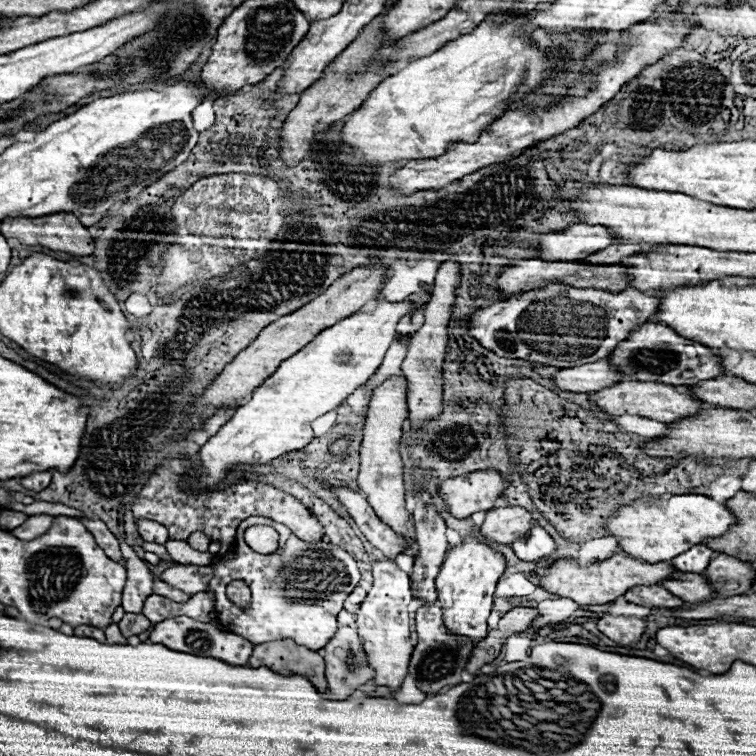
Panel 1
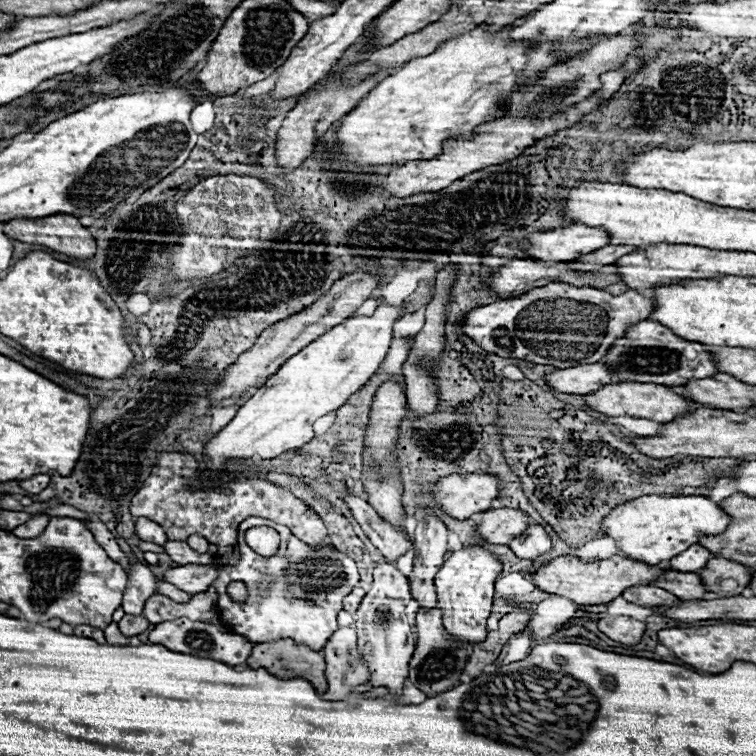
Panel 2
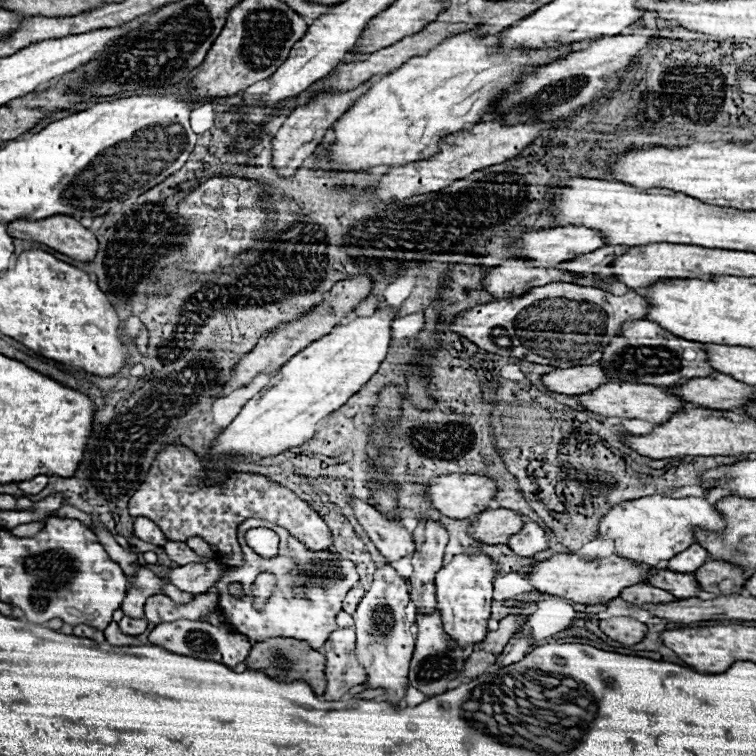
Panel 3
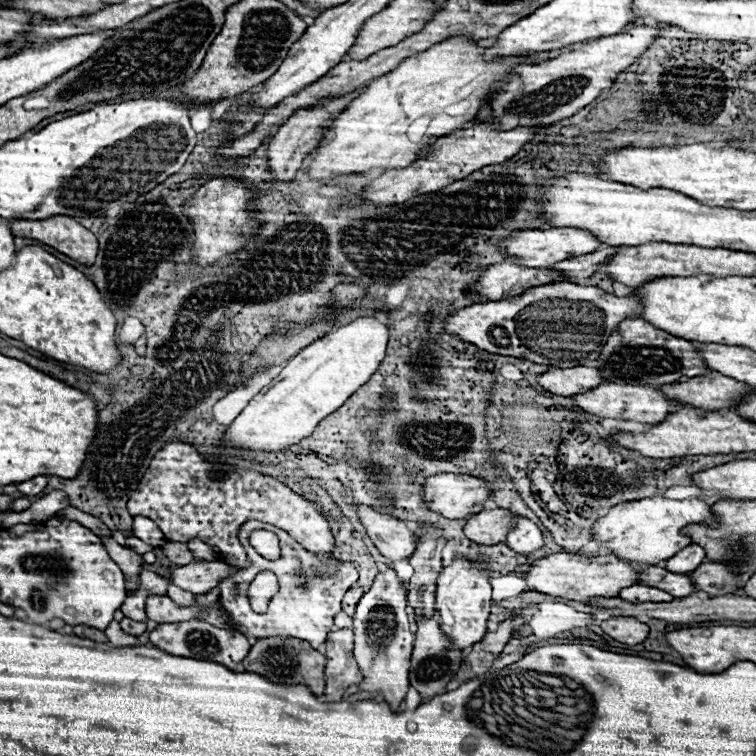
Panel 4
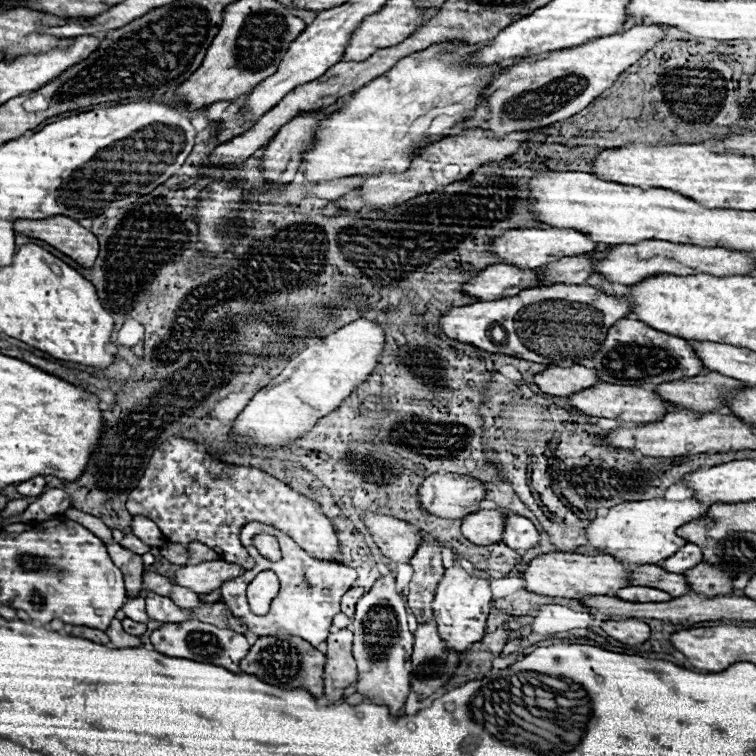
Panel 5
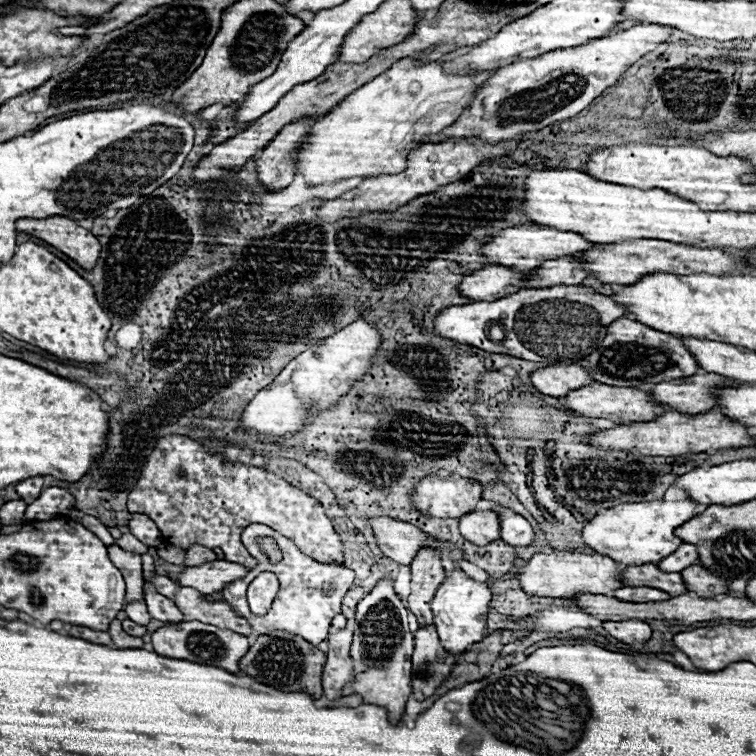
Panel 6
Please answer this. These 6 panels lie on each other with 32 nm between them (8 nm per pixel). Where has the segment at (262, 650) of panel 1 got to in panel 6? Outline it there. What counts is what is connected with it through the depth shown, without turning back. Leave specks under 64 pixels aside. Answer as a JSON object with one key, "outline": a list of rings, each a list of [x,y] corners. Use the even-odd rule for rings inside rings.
{"outline":[[[286,632],[262,634],[250,646],[248,654],[240,660],[240,670],[262,684],[274,686],[284,692],[308,692],[312,698],[322,696],[322,668],[326,662],[326,654],[316,646],[306,642],[300,636]]]}

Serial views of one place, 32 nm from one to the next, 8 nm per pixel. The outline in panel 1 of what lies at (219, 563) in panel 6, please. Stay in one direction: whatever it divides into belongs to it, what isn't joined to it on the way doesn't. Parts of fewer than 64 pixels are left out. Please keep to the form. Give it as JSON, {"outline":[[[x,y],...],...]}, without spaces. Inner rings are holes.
{"outline":[[[176,564],[170,566],[168,570],[162,572],[160,576],[166,584],[172,588],[178,588],[186,594],[198,594],[208,588],[208,582],[212,578],[212,568],[210,566],[186,566],[186,564]]]}

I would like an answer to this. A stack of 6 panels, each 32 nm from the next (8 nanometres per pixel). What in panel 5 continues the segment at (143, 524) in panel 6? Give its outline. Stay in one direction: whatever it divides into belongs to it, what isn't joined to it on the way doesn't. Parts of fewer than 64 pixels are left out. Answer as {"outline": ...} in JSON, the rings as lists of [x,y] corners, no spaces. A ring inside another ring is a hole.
{"outline":[[[134,516],[134,520],[132,520],[132,534],[136,538],[140,538],[148,546],[160,548],[164,544],[164,536],[162,536],[160,528],[146,516]]]}

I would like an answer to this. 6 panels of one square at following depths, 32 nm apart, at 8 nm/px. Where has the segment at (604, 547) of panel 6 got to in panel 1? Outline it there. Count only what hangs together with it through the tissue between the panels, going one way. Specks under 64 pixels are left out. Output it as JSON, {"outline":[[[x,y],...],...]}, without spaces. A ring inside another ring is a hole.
{"outline":[[[678,494],[668,502],[660,498],[640,498],[628,506],[622,506],[614,516],[608,518],[606,530],[618,538],[618,546],[638,560],[650,564],[670,562],[680,552],[690,550],[702,540],[724,536],[736,522],[736,516],[726,508],[724,502],[716,502],[702,494]]]}

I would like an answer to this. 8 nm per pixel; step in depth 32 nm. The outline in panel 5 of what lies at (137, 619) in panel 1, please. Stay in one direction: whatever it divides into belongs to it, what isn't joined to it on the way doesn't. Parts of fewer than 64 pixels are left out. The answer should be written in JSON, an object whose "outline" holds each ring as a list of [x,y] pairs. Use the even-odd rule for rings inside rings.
{"outline":[[[124,618],[124,620],[122,620],[122,628],[124,628],[128,634],[132,634],[132,636],[142,636],[142,634],[146,632],[146,624],[134,622],[134,620],[130,620],[130,618]]]}

